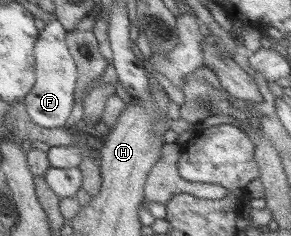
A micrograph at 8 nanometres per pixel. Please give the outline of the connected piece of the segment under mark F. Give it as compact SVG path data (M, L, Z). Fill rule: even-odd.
M51 18L34 42L34 83L31 90L24 96L23 104L29 120L40 128L64 127L71 107L74 104L74 88L76 83L76 66L68 52L64 38L66 33L56 18Z

